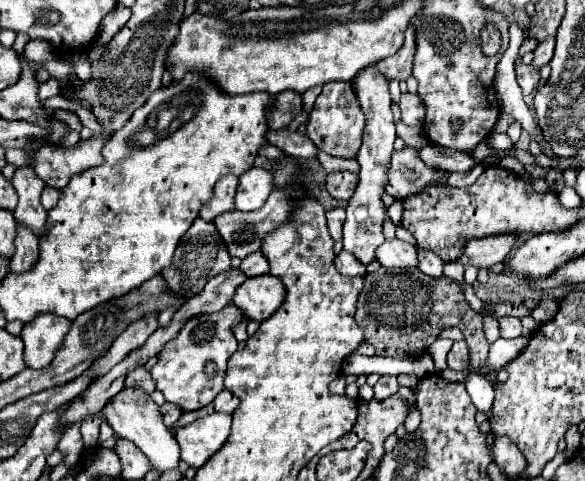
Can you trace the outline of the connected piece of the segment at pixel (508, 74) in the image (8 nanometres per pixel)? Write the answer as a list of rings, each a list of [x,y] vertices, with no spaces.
[[[512,23],[510,25],[510,45],[496,65],[494,89],[496,89],[496,95],[498,95],[498,103],[500,103],[500,109],[504,113],[510,113],[514,119],[520,121],[524,131],[528,131],[534,139],[538,139],[544,155],[548,155],[552,161],[558,161],[560,157],[556,157],[552,147],[544,141],[542,131],[540,131],[538,123],[534,121],[534,117],[530,113],[530,107],[526,105],[524,95],[520,91],[520,85],[516,83],[516,77],[514,77],[514,61],[518,57],[518,49],[520,49],[522,41],[524,41],[524,31],[516,23]]]

